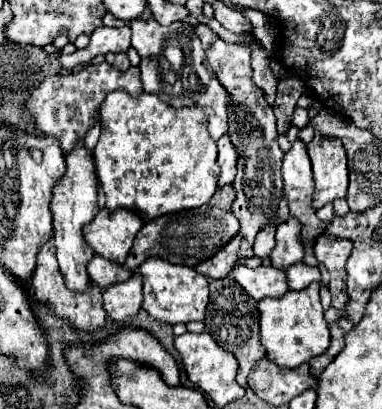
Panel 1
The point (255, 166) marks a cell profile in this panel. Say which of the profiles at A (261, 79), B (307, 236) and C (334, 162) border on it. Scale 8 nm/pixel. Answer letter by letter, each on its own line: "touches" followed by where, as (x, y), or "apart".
A: touches (252, 78)
B: touches (281, 175)
C: apart

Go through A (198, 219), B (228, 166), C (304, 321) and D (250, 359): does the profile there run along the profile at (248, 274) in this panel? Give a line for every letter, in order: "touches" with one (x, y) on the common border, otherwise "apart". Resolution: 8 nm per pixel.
A: apart
B: apart
C: touches (274, 297)
D: touches (242, 288)

